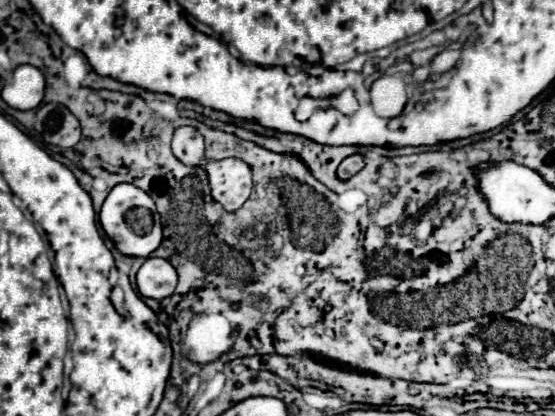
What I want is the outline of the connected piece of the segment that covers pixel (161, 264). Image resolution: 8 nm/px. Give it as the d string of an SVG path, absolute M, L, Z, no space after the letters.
M148 258L136 276L138 292L154 300L170 296L176 288L176 282L178 282L176 268L164 258Z

